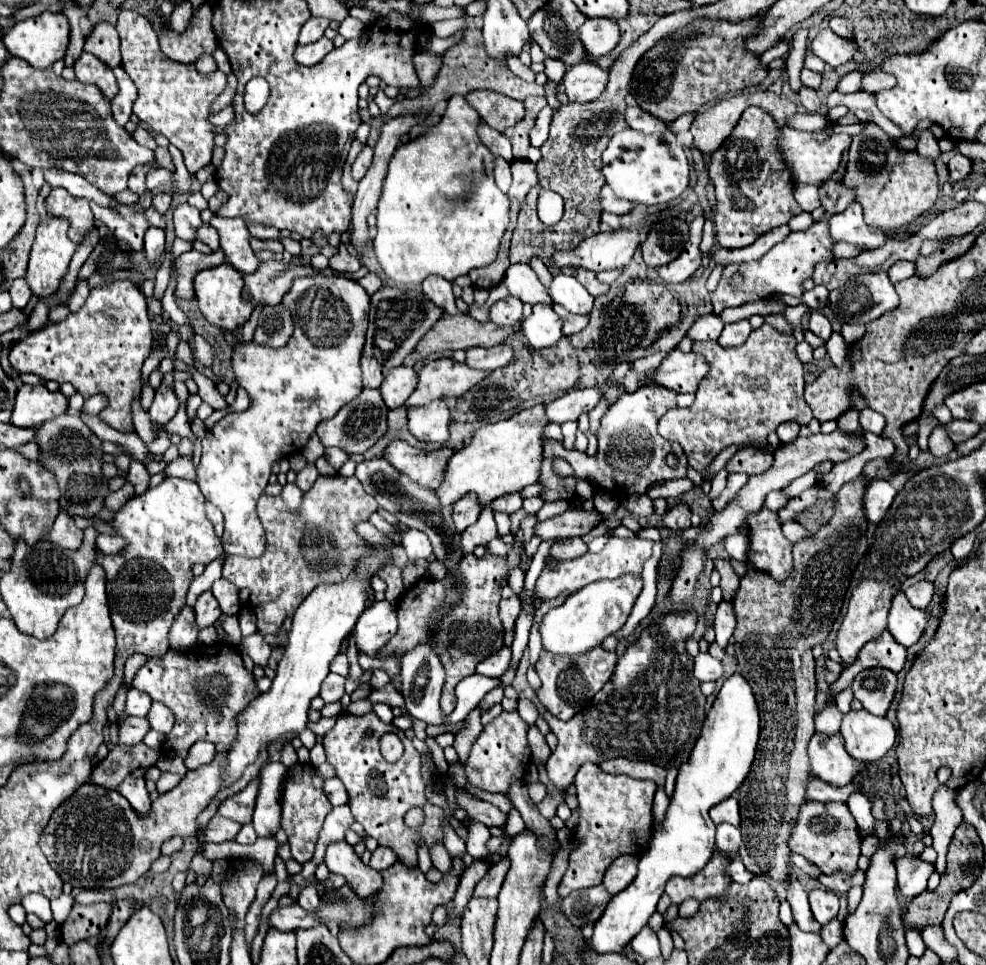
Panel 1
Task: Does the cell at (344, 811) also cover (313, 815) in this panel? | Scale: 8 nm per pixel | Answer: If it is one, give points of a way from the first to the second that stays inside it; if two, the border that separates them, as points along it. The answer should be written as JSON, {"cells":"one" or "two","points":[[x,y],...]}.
{"cells":"two","points":[[302,865],[314,857],[322,826],[326,816],[332,811],[333,807]]}

